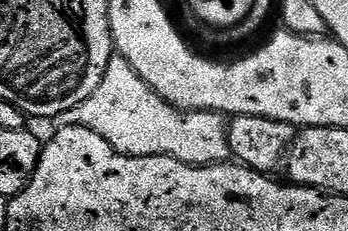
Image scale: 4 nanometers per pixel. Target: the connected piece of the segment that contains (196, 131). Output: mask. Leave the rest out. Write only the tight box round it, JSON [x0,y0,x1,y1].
[52,56,231,165]

